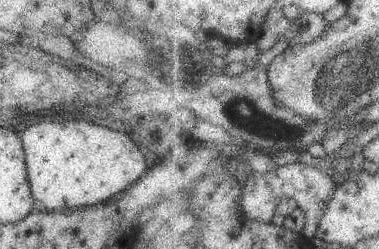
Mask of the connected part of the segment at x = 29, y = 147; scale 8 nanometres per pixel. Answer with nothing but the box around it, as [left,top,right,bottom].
[17,120,147,211]

